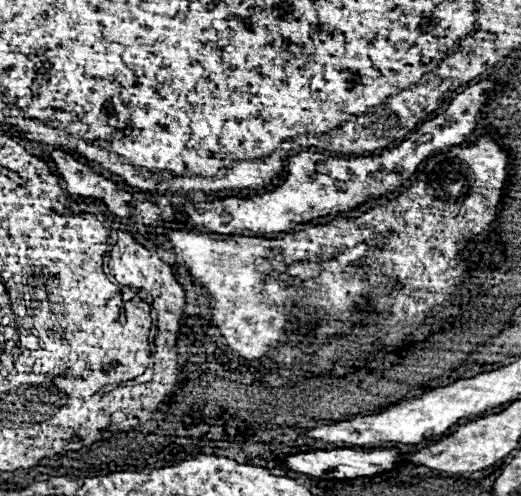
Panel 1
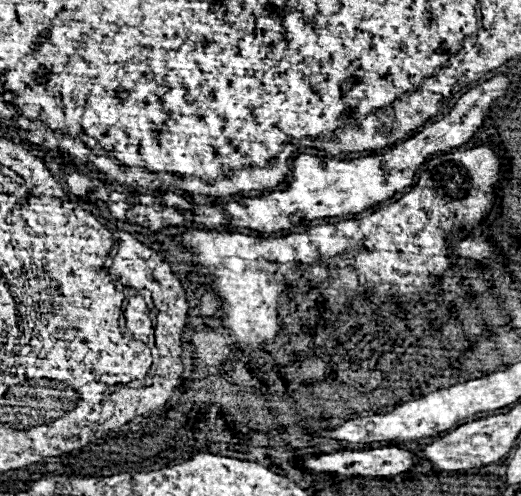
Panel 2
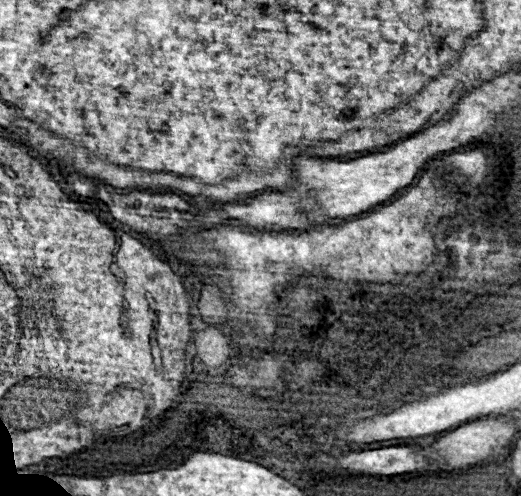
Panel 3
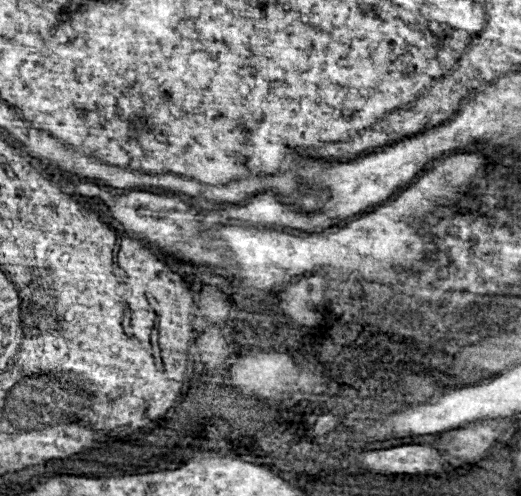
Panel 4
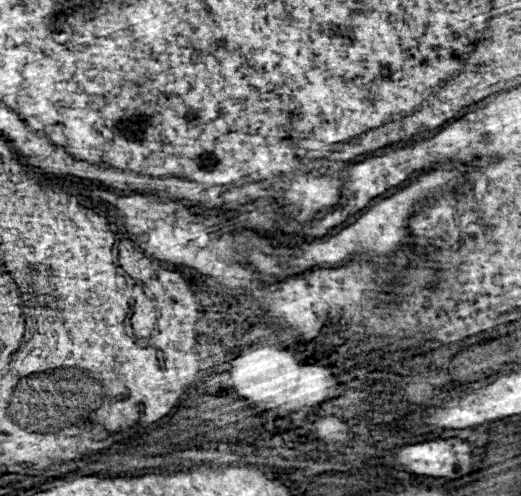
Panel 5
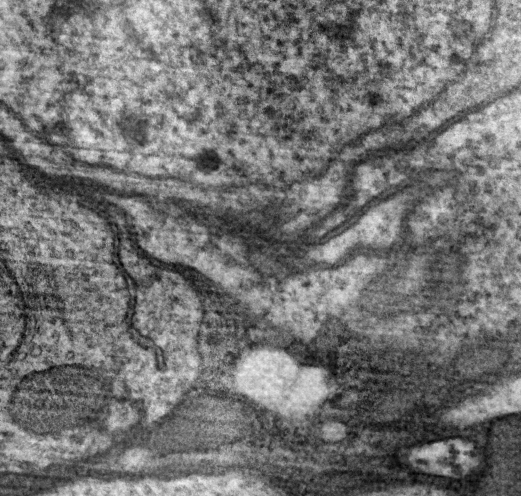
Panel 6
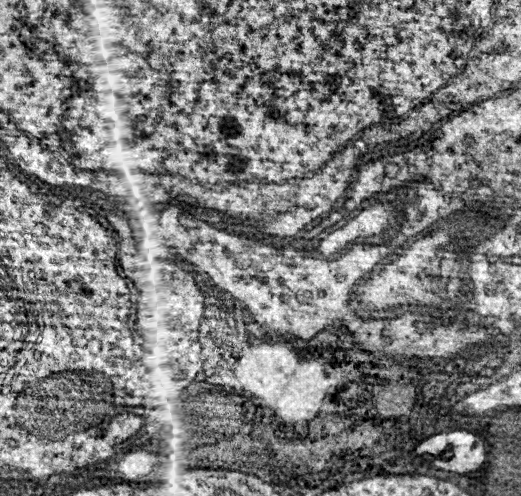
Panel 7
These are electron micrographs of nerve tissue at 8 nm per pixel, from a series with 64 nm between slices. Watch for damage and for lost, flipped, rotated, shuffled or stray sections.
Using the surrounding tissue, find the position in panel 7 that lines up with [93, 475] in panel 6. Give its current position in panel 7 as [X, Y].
[94, 481]

